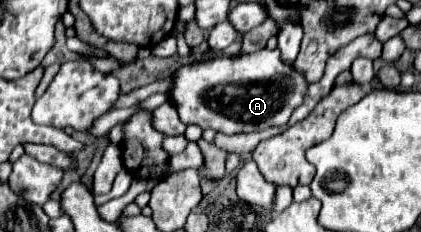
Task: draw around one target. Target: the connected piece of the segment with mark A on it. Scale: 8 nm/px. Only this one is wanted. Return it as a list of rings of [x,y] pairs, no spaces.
[[[265,46],[257,52],[239,54],[235,58],[215,58],[181,66],[175,72],[169,96],[185,124],[199,124],[203,130],[213,128],[223,134],[241,134],[285,126],[293,110],[303,104],[307,90],[309,82],[305,74],[293,64],[285,64],[279,48],[269,50]]]

